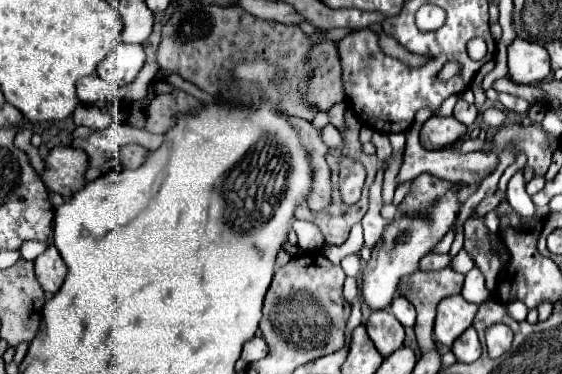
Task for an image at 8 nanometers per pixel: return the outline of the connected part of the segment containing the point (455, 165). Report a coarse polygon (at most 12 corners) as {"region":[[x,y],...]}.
{"region":[[422,124],[407,130],[397,184],[419,174],[481,182],[499,160],[493,152],[429,152]]}

